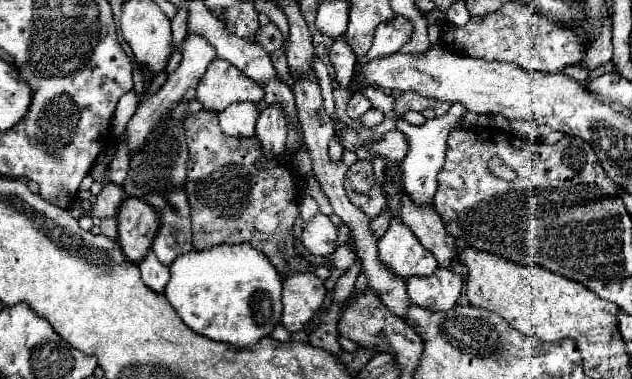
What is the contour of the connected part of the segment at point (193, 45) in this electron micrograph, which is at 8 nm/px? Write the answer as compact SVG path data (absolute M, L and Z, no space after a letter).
M194 32L186 36L186 40L184 40L182 46L180 46L180 52L182 52L182 62L180 62L180 66L178 66L172 74L168 74L168 80L164 82L164 86L162 86L158 92L150 94L150 96L138 106L136 114L130 118L130 122L128 122L128 126L126 126L126 142L128 142L130 154L134 154L134 152L146 142L146 138L148 138L148 134L152 132L154 124L156 124L174 104L178 104L178 102L188 102L188 100L194 98L194 88L196 88L198 80L204 76L208 64L212 62L212 48L210 48L210 44L206 44L206 40L202 40L202 36L194 36Z

